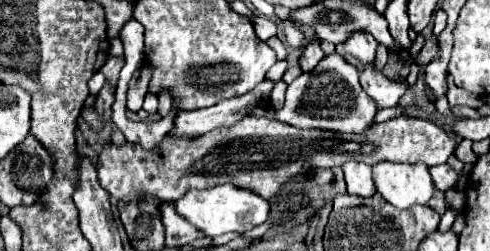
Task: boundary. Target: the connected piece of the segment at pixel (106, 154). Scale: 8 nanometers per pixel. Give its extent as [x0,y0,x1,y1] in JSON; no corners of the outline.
[96,116,454,202]

